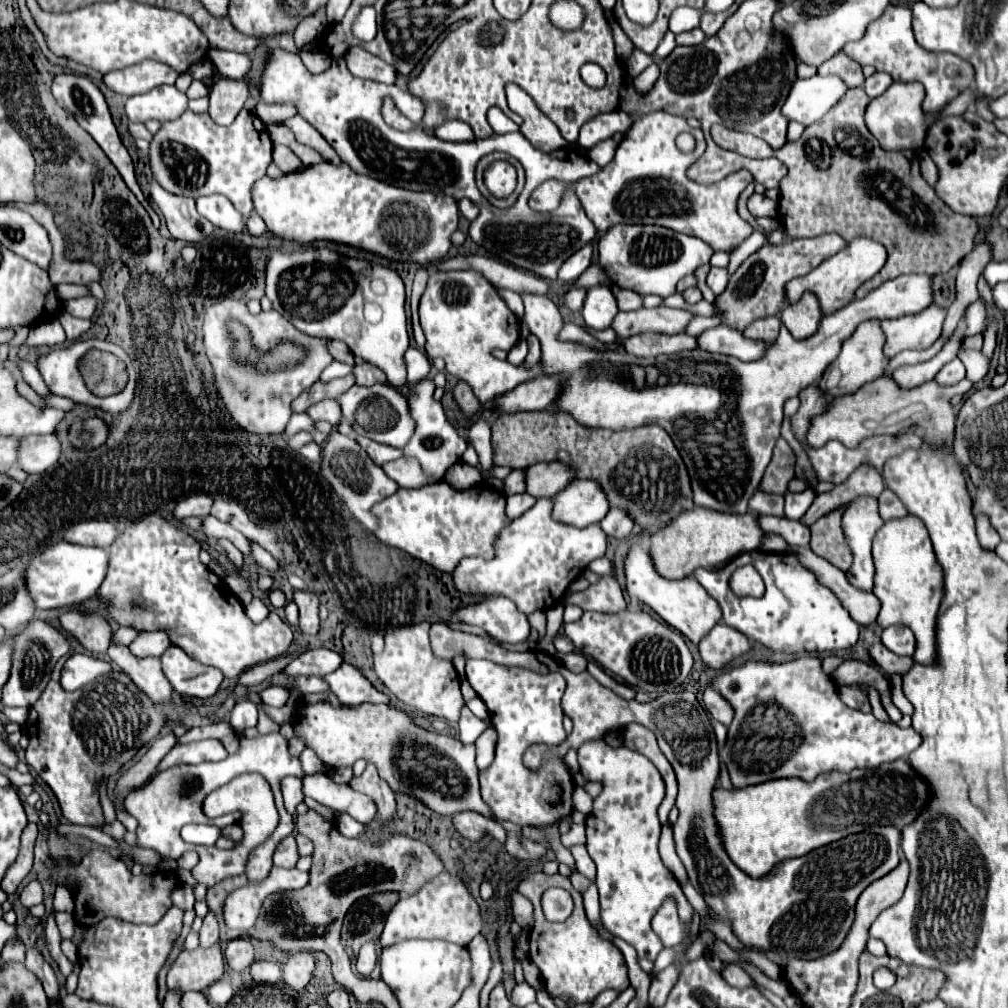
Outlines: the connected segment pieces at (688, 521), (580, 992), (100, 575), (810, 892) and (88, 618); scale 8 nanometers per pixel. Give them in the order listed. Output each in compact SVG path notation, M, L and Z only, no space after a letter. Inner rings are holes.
M695 506L677 516L675 522L651 536L649 554L657 574L669 580L687 578L695 568L723 568L731 558L743 552L757 550L761 546L763 530L757 524L757 514L725 514L709 508Z
M533 872L527 878L519 880L517 892L521 892L533 904L535 924L529 934L529 956L541 970L541 976L543 976L545 986L551 996L559 996L565 1000L569 998L575 1004L583 1004L583 1002L593 1002L599 996L599 992L603 992L603 990L629 988L627 964L625 964L623 954L619 952L619 948L613 942L601 938L597 934L597 930L591 926L591 922L587 920L585 910L583 910L583 898L579 892L573 890L567 876L561 876L561 874L549 876L543 872ZM551 886L561 886L561 888L569 890L573 896L573 902L575 902L573 914L561 924L549 922L541 910L541 894Z
M61 540L29 560L25 568L25 586L33 594L33 604L37 608L49 610L73 606L87 600L99 590L107 572L107 562L109 556L103 548L89 548Z
M445 622L432 624L429 637L433 654L449 662L461 654L465 658L487 658L503 666L525 666L537 672L545 672L547 668L551 668L563 674L563 678L567 680L567 688L561 706L565 716L571 718L573 730L565 742L557 746L557 750L545 750L545 746L531 746L523 758L529 770L539 770L545 758L549 758L549 754L557 754L557 758L563 758L567 750L577 750L589 740L604 738L609 732L620 734L631 722L649 728L657 736L659 748L671 762L679 782L679 794L675 804L679 808L679 818L673 824L677 856L685 864L693 888L703 896L703 900L719 918L729 920L733 934L745 946L757 950L773 950L783 958L805 960L813 960L837 950L853 924L855 902L859 894L871 882L889 874L899 864L899 830L895 826L871 826L863 832L841 838L839 842L817 848L807 856L783 860L767 876L751 878L729 860L717 832L711 802L711 790L717 786L719 776L717 740L705 708L699 704L697 696L691 690L665 692L659 698L639 704L637 700L619 698L609 688L593 680L589 672L573 674L555 658L539 650L509 652L501 646L487 642L481 636L453 630Z
M69 610L69 612L63 612L59 620L63 630L73 634L83 648L95 654L107 652L109 638L111 638L111 624L103 614Z

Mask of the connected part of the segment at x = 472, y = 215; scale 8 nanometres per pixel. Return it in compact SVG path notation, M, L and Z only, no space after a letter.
M469 198L459 200L459 210L461 210L461 214L463 214L467 220L475 220L477 214L479 214L479 206L477 206L473 200L469 200Z

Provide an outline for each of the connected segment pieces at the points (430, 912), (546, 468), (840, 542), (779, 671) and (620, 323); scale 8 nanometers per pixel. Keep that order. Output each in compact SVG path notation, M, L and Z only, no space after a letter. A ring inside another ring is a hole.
M441 872L419 892L411 896L401 896L399 902L391 908L385 930L381 934L381 948L393 946L409 938L441 938L459 946L467 946L479 932L481 914L477 902L471 898L459 876Z
M561 462L533 464L533 466L525 468L523 472L525 472L527 494L531 494L535 498L553 496L575 478L575 470L571 466L561 464Z
M845 506L827 512L815 524L811 524L811 550L837 566L839 570L847 572L853 564L853 556L849 544L845 542L845 532L841 528Z
M803 656L785 664L749 660L739 668L719 674L713 682L713 688L717 688L735 708L735 718L729 726L727 744L719 752L721 762L727 766L735 788L761 784L785 776L797 776L809 782L823 772L877 768L883 762L907 758L907 754L921 744L921 736L913 728L903 730L895 724L883 724L873 714L863 714L845 706L837 696L833 680L821 672L821 660L817 656Z
M657 306L657 308L639 308L633 312L619 312L613 320L613 330L617 334L617 344L623 340L641 334L641 332L659 332L659 334L679 334L689 324L691 314L677 308Z

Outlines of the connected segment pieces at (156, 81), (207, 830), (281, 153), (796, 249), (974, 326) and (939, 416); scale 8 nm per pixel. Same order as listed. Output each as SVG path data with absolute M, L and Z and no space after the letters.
M153 60L139 62L137 66L127 66L125 70L113 70L103 76L103 84L117 94L145 94L161 84L175 84L177 72L169 66Z
M189 824L181 830L181 836L185 842L191 842L191 844L213 846L223 834L221 834L221 828L211 824Z
M277 145L273 147L273 162L279 166L279 170L281 172L293 172L293 170L297 170L301 166L301 162L299 162L299 158L289 150L286 146Z
M825 234L811 240L795 238L795 242L785 242L781 246L765 244L761 250L743 260L741 266L731 274L727 290L723 290L721 296L717 296L713 302L715 314L721 318L721 324L729 324L741 332L745 326L749 326L749 322L755 322L757 318L777 316L785 300L785 284L795 276L811 272L821 260L837 254L845 246L847 242L839 234Z
M973 302L967 308L967 332L965 336L973 336L973 334L981 334L985 328L985 306L983 302Z
M877 378L873 382L867 382L867 386L861 386L861 390L855 390L853 394L831 398L829 410L825 410L825 414L817 414L817 418L811 420L803 446L821 448L831 440L837 440L847 448L857 448L867 438L879 434L897 434L899 430L909 426L925 428L927 442L951 444L955 430L955 412L949 400L955 394L969 392L971 388L973 384L969 380L961 380L953 386L939 386L935 380L931 380L917 388L903 390L893 382L893 378Z

